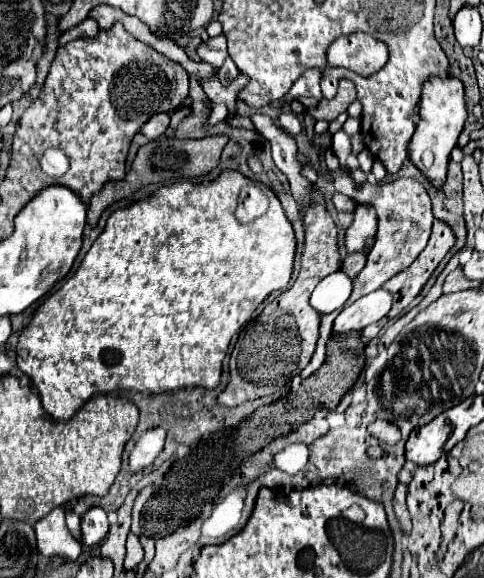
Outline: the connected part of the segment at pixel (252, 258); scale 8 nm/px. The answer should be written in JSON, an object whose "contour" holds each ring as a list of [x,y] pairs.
{"contour":[[[228,170],[228,172],[222,172],[220,178],[210,182],[208,186],[192,184],[192,182],[176,182],[176,184],[170,184],[170,186],[162,186],[150,196],[150,200],[136,202],[128,208],[122,208],[110,214],[104,232],[96,238],[96,242],[92,244],[92,248],[84,256],[80,268],[56,292],[52,292],[40,304],[40,308],[34,312],[30,324],[22,330],[22,334],[18,338],[18,348],[16,348],[18,368],[26,376],[30,376],[32,384],[40,392],[44,410],[54,420],[68,420],[92,396],[112,392],[112,390],[118,390],[118,388],[124,388],[124,390],[134,388],[138,392],[144,392],[144,390],[148,390],[148,392],[168,392],[168,390],[178,390],[178,388],[186,388],[186,386],[216,388],[220,384],[222,360],[226,356],[226,350],[228,350],[228,344],[230,344],[232,336],[252,318],[254,310],[264,302],[266,296],[270,296],[276,290],[286,290],[288,280],[292,276],[292,262],[294,262],[294,252],[296,252],[296,238],[294,238],[292,224],[288,222],[280,200],[276,198],[276,194],[268,186],[264,186],[264,184],[260,186],[264,190],[264,194],[270,198],[270,208],[262,218],[256,218],[250,224],[240,224],[234,218],[238,192],[240,192],[242,186],[246,186],[250,182],[252,180],[248,180],[240,172]]]}

